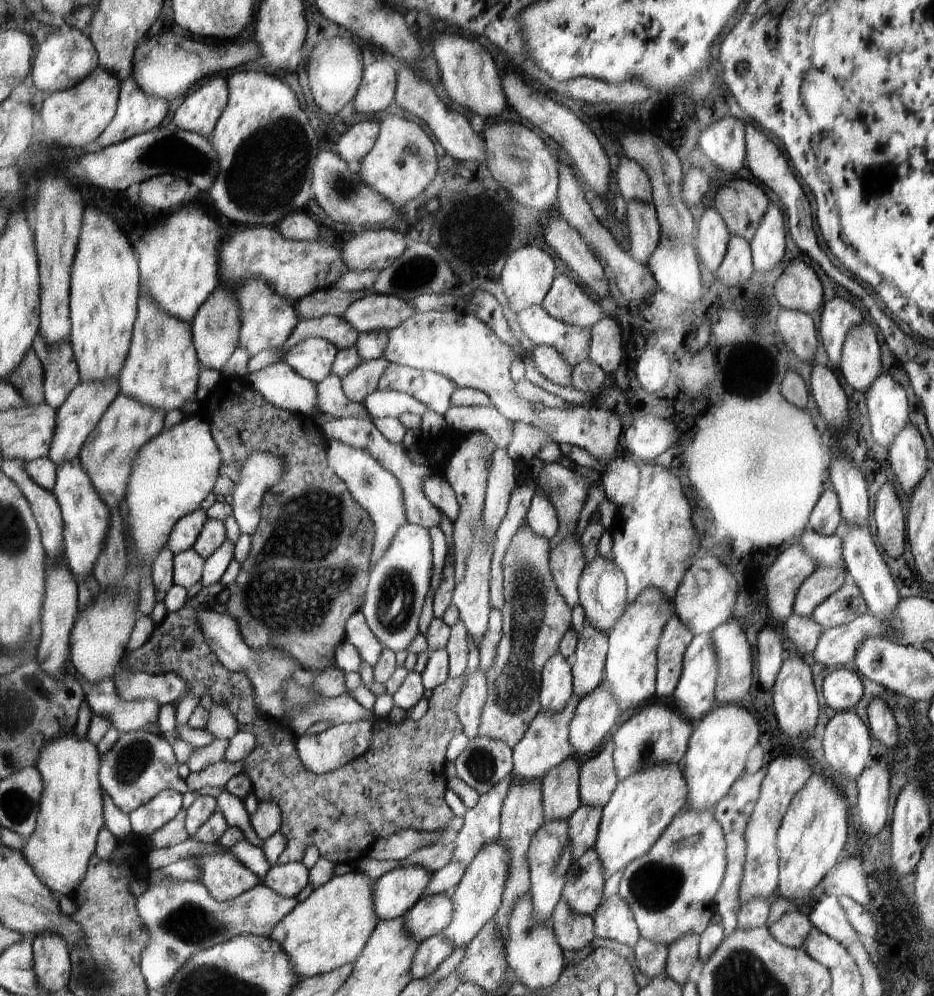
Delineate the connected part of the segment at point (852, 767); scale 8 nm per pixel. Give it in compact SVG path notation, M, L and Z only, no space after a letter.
M853 711L838 712L828 722L822 744L830 766L855 781L872 760L868 726Z

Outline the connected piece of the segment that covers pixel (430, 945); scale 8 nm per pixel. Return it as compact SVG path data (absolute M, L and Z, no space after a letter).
M442 933L421 941L414 958L412 958L412 967L410 968L412 980L433 975L453 950L452 942Z

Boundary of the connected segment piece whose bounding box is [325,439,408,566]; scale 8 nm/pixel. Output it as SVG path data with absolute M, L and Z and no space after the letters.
M327 439L326 441L328 450L325 452L328 466L347 485L348 492L370 514L370 518L374 522L375 543L371 553L371 566L374 566L378 562L378 558L386 552L386 548L390 546L390 540L394 538L398 528L408 522L406 510L404 510L404 492L402 492L396 476L392 476L390 470L380 464L380 460L374 460L370 456L370 452L358 450L350 444L343 444L338 440Z

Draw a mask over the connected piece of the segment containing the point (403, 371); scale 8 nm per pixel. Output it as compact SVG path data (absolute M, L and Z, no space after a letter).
M389 363L378 380L377 390L404 392L426 404L433 412L444 415L450 408L449 398L458 386L452 378L438 372Z

